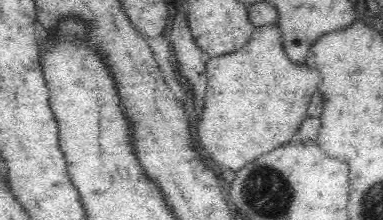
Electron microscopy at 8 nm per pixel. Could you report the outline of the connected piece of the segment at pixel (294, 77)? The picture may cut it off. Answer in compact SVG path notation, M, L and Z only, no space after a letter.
M277 23L266 24L260 27L254 27L254 31L252 32L251 38L245 43L245 46L242 46L239 51L231 52L231 54L223 55L223 56L215 56L211 57L210 60L206 63L206 91L204 94L204 102L203 107L201 108L199 122L197 122L197 135L194 144L196 148L205 149L207 153L209 153L209 157L206 159L209 161L210 165L215 162L214 168L220 168L222 166L227 166L227 168L231 168L231 170L239 170L241 166L245 166L247 162L251 162L251 160L255 160L257 156L261 156L261 154L265 154L274 148L282 147L286 142L289 142L295 139L295 134L298 131L298 128L301 126L303 120L308 117L308 108L309 102L311 100L311 96L315 94L315 91L318 90L319 84L321 84L321 80L323 77L319 74L317 69L313 69L307 65L305 62L295 64L287 54L285 53L285 47L283 47L283 39L281 39L281 31L279 31L279 25Z

